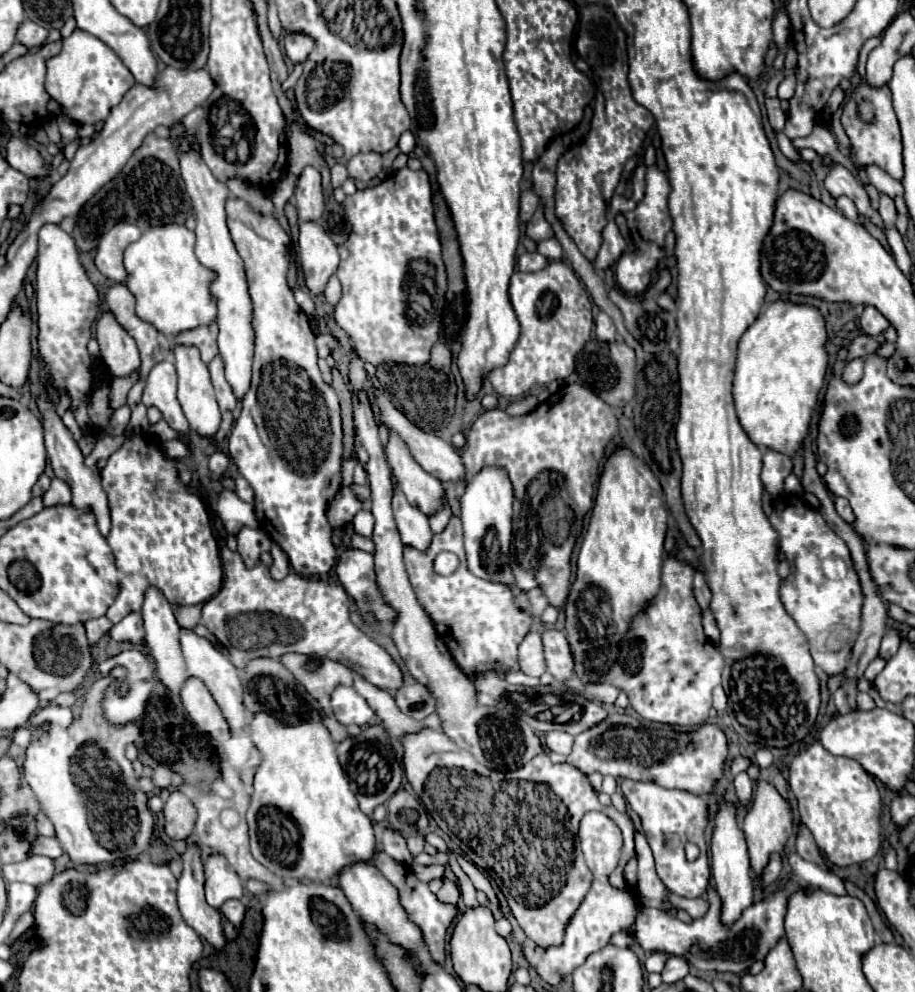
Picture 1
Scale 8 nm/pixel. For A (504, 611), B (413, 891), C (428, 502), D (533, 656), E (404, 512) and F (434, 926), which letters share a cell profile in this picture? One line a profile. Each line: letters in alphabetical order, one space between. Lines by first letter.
A
B F
C
D
E

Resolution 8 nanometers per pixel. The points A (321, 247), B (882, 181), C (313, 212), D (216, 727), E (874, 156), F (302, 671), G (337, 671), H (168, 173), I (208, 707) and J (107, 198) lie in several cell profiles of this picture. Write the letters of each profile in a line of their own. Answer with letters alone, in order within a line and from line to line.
A
B
C
D I
E
F G
H J

